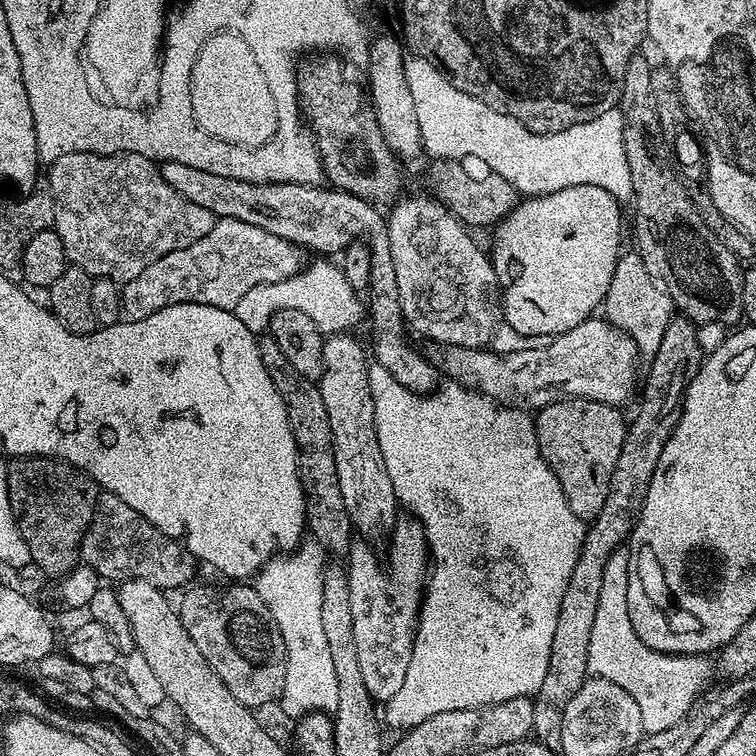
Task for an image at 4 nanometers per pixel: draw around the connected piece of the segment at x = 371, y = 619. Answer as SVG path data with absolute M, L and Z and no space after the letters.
M397 519L388 542L388 576L380 573L376 556L368 549L371 547L367 543L353 543L346 553L350 615L354 618L358 663L362 679L366 681L366 690L377 702L391 701L392 696L402 690L402 681L406 679L406 669L410 667L410 654L416 641L416 623L420 621L426 581L430 575L430 553L424 527L419 520Z

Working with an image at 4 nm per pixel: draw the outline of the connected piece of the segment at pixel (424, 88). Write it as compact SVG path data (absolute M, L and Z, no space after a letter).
M408 58L404 62L404 73L406 74L406 82L410 86L410 98L414 100L416 113L418 114L418 130L420 131L420 143L425 153L436 156L432 158L439 158L440 160L456 160L457 158L464 158L460 156L473 156L476 160L481 160L485 164L485 169L491 170L495 175L501 176L506 182L515 184L517 189L522 190L525 197L530 196L544 196L548 192L554 190L566 190L566 186L582 186L589 184L590 186L602 186L602 190L606 190L606 194L610 194L615 200L626 202L632 197L632 183L630 182L629 163L626 162L625 146L622 142L622 130L624 129L624 119L620 114L619 107L606 110L604 114L598 118L594 118L590 122L582 122L574 126L562 130L561 132L531 132L526 126L522 126L522 122L518 122L514 118L510 118L506 114L498 114L498 110L490 110L490 106L486 106L486 102L478 102L478 98L474 98L470 94L466 94L462 90L458 90L458 86L454 86L448 81L447 76L444 75L440 69L436 68L430 62L419 58Z

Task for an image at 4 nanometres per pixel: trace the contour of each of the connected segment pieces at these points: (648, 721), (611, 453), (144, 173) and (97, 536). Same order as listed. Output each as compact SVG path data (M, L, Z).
M621 546L609 554L608 560L604 564L602 594L598 598L598 606L594 614L594 630L590 630L588 671L593 677L609 680L622 686L622 690L626 690L626 694L630 694L630 698L634 698L634 702L638 702L638 710L642 710L642 726L645 733L670 730L670 726L674 726L674 722L678 722L678 718L682 718L686 714L686 710L690 710L692 703L703 693L706 687L704 679L710 674L713 675L714 668L707 655L675 656L673 652L659 652L646 646L646 642L637 638L634 626L628 621L627 593L628 549Z
M559 400L535 413L540 456L554 470L566 503L579 520L591 522L606 502L610 474L622 450L626 416L619 407L593 400Z
M75 152L74 154L62 154L62 158L51 161L49 168L52 169L48 172L46 188L52 194L54 230L58 234L58 238L62 238L62 246L66 250L69 265L80 268L87 276L93 278L112 280L121 286L128 284L134 278L138 278L138 274L142 274L142 270L146 270L146 266L154 266L154 262L158 262L158 258L166 258L166 254L174 254L174 250L182 250L186 246L190 246L190 242L198 242L198 238L206 238L206 234L210 234L210 230L215 226L218 219L214 214L210 214L210 210L205 210L204 207L190 202L190 198L182 198L182 194L178 194L178 190L174 190L174 186L170 186L162 178L159 167L142 154L130 154L129 152L119 152L118 154Z
M104 492L96 501L90 526L84 531L80 543L80 558L83 563L91 566L97 577L105 576L108 579L105 581L108 582L131 578L150 582L150 586L155 588L183 589L195 581L192 579L196 576L198 561L189 549L187 552L180 544L183 543L179 539L162 534L162 530L158 530L149 520L142 518L138 510L126 506L122 498Z

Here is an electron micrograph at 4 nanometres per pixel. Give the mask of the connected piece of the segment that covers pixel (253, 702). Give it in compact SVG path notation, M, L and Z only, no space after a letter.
M244 582L225 585L225 588L189 587L178 600L182 626L186 626L186 634L202 650L202 658L214 666L214 674L226 682L226 690L238 702L253 710L260 710L263 704L275 705L286 686L286 646L282 634L255 587Z

